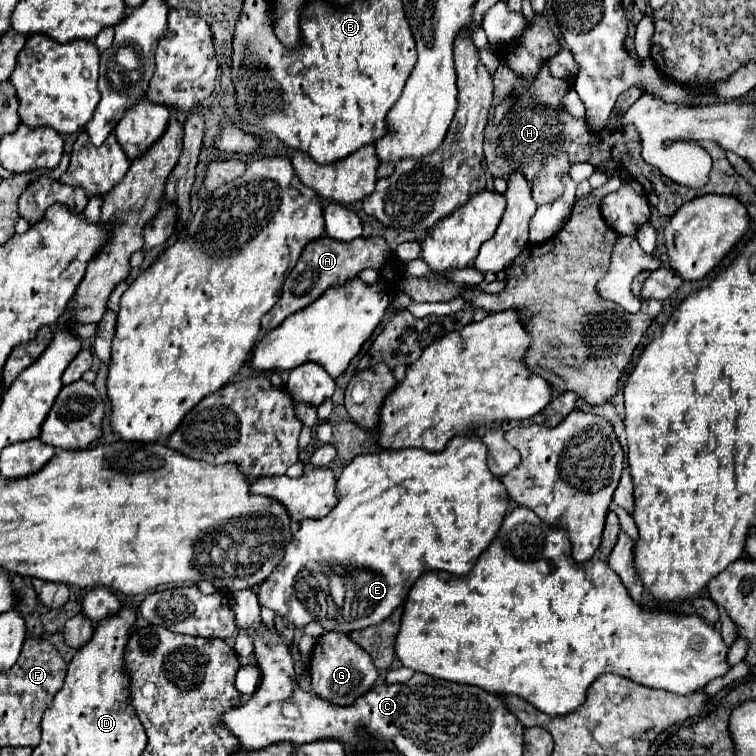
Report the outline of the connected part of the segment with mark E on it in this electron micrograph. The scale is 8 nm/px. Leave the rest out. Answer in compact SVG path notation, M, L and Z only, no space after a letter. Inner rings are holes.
M474 429L452 437L448 447L444 451L440 451L440 453L432 453L432 451L424 451L424 449L400 449L400 451L378 451L378 453L372 453L372 455L356 457L354 461L350 461L344 467L344 471L338 477L336 497L340 501L336 503L336 507L322 519L304 519L300 523L300 529L294 533L294 539L288 545L288 549L284 553L282 561L278 563L276 571L258 587L260 605L276 611L278 615L292 621L298 627L304 627L310 621L318 621L326 631L350 633L350 631L356 631L356 629L366 629L366 625L370 627L370 625L376 625L376 623L384 621L396 607L402 605L402 601L406 599L406 595L408 595L410 587L414 585L414 581L426 571L440 569L440 571L448 571L452 575L468 575L472 571L476 559L480 557L480 553L496 537L496 533L498 533L498 529L502 525L502 519L504 519L504 515L508 511L508 505L510 505L510 497L508 497L502 481L492 475L492 471L486 465L486 459L488 459L488 449L486 449L486 445L482 443L480 435ZM336 579L338 581L342 579L342 603L336 603L332 599L332 595L334 595L332 581L336 581Z

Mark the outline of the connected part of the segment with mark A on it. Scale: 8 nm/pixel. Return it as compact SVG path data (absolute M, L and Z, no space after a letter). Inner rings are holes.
M330 237L312 241L310 245L306 245L296 267L290 271L288 279L284 281L284 291L282 291L280 301L262 317L264 331L278 327L288 315L292 315L292 313L304 309L306 305L310 305L312 301L316 301L326 289L344 285L346 281L358 277L358 273L364 269L380 269L386 263L388 255L390 255L390 247L384 237L370 237L370 239L358 237L350 243L340 243Z

